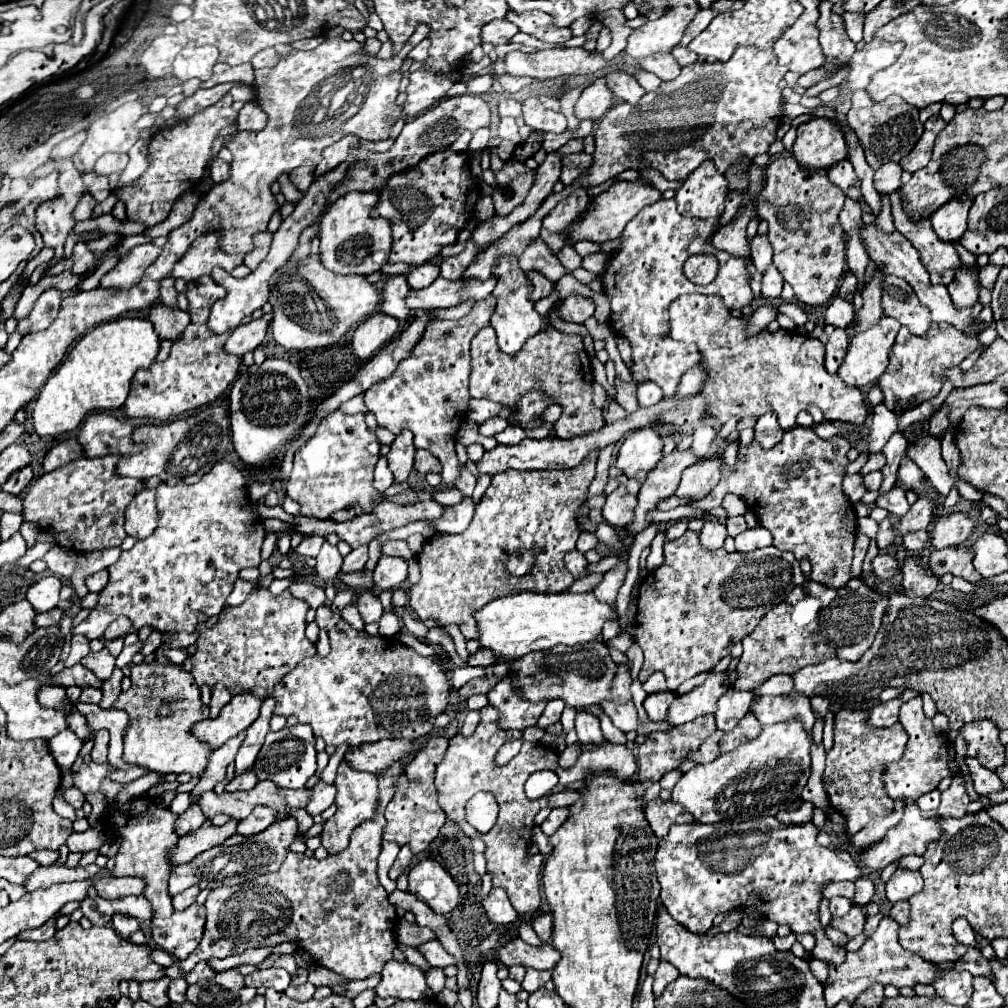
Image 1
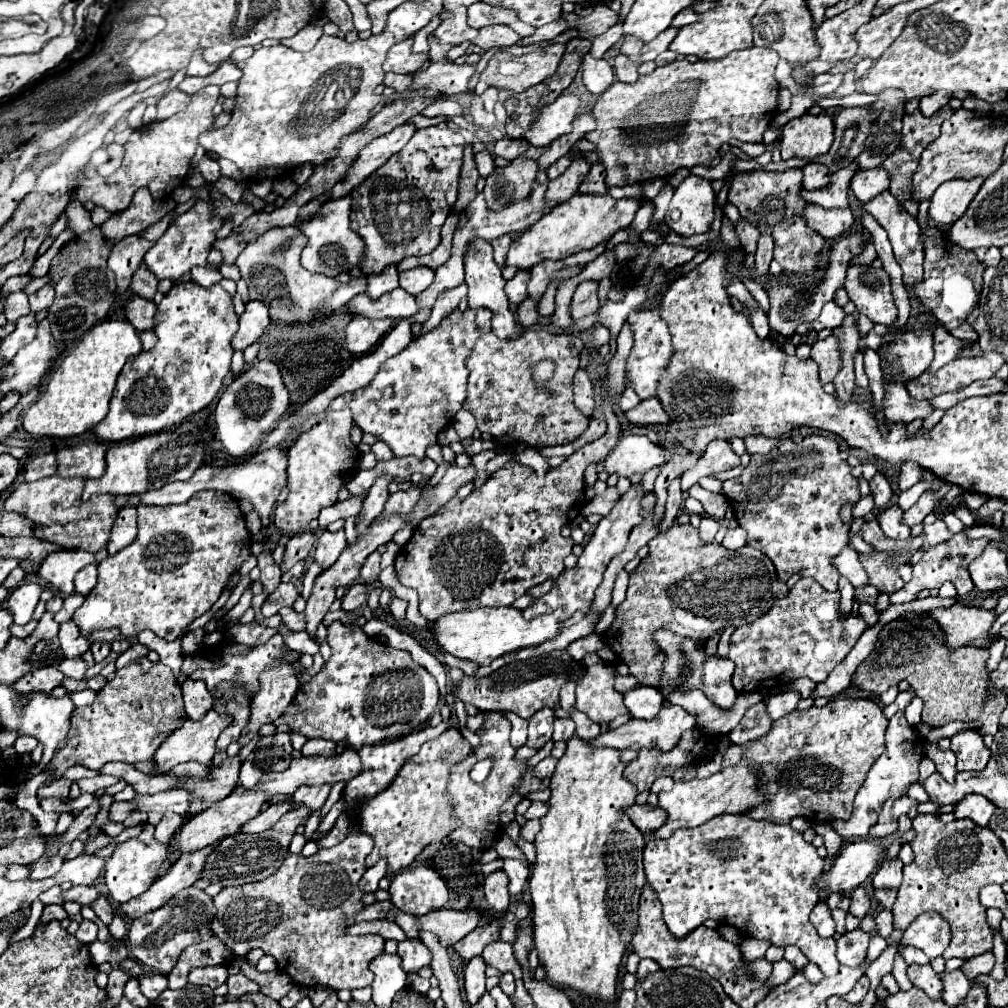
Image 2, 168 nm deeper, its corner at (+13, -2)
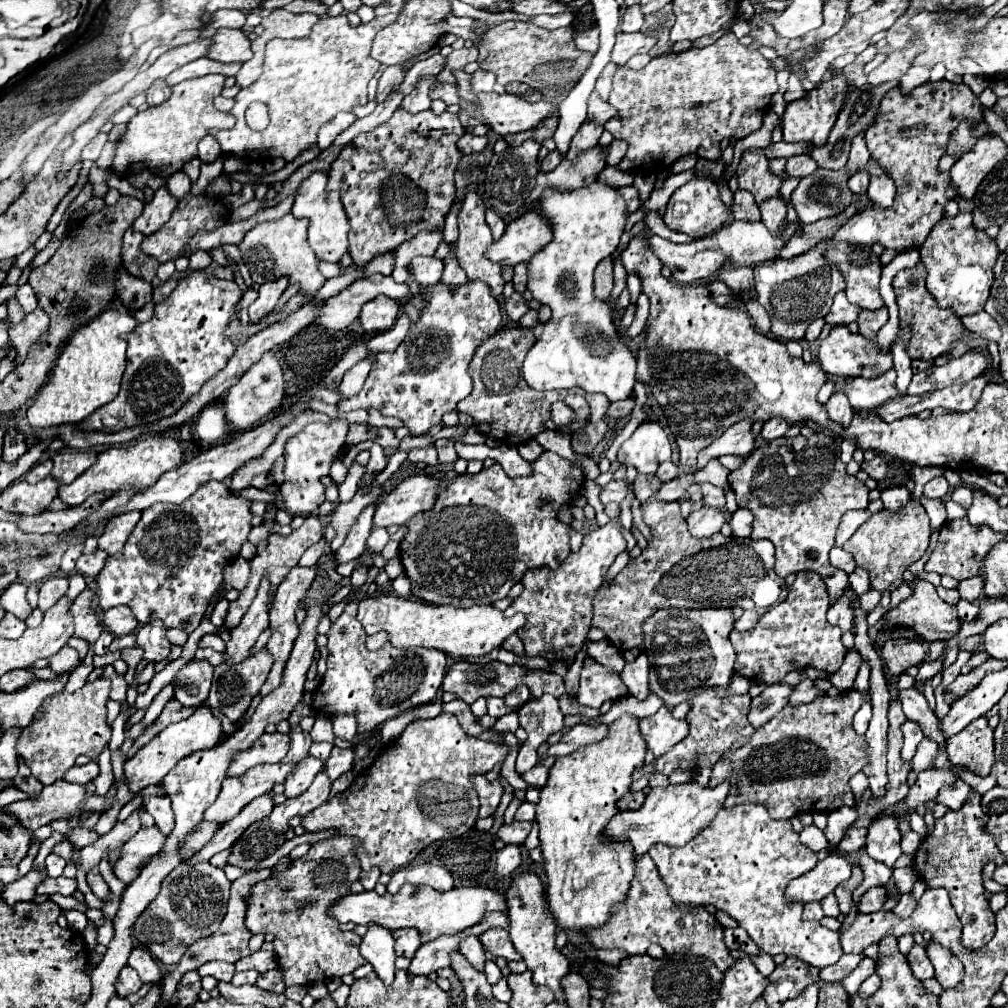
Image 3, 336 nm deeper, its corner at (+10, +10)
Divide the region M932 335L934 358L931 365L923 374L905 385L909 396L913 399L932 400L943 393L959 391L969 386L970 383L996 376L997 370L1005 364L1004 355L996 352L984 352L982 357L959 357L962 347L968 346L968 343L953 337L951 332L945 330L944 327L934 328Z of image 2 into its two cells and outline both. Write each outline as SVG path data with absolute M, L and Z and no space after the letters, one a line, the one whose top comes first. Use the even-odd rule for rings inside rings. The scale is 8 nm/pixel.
M944 327L934 328L932 335L934 358L928 367L929 372L939 371L945 364L959 356L962 347L968 346L966 341L953 337L951 332L945 330Z
M984 352L982 357L957 356L939 371L926 370L905 386L913 399L932 400L943 393L959 391L970 383L996 376L997 370L1003 364L1004 355L996 352Z

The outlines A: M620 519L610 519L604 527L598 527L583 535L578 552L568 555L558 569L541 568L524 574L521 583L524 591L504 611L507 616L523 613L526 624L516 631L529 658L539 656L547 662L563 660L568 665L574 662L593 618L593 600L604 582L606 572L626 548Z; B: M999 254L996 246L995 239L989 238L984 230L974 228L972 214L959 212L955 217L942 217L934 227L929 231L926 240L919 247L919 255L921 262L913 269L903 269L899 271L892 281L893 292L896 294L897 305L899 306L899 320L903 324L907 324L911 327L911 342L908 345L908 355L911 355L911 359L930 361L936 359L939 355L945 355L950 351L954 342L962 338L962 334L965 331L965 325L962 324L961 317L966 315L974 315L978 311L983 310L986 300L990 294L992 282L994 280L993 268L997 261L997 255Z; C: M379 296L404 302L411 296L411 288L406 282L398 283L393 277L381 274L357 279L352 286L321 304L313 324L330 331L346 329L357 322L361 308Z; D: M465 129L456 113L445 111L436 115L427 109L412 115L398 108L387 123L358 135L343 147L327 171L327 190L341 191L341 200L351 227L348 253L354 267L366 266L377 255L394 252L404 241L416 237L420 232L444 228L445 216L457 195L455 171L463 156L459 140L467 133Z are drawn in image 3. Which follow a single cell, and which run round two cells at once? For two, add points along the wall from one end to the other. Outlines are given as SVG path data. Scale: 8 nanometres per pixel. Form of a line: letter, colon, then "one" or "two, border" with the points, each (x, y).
A: one
B: two, border (921, 261), (926, 272), (924, 285), (927, 291), (941, 307), (949, 309), (960, 318)
C: one
D: one

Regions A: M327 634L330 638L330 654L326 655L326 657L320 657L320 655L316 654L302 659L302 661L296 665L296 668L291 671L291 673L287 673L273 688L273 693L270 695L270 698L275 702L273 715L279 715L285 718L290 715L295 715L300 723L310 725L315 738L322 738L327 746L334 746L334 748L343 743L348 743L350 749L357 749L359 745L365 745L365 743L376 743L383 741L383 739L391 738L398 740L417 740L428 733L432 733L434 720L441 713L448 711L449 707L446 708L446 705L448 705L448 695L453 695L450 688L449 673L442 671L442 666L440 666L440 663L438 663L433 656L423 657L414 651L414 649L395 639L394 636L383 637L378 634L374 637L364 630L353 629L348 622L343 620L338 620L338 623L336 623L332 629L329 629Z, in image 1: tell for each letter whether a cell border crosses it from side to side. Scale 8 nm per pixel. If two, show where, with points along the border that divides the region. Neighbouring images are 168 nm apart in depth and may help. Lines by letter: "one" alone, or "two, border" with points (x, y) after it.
A: one

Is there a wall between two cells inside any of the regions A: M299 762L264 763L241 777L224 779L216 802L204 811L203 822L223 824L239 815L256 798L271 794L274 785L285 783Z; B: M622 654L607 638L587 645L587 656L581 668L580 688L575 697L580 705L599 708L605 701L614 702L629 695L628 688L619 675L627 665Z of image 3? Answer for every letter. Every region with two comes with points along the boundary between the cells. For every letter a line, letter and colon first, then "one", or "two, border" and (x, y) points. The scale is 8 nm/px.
A: one
B: two, border (587, 656), (591, 656), (618, 674)

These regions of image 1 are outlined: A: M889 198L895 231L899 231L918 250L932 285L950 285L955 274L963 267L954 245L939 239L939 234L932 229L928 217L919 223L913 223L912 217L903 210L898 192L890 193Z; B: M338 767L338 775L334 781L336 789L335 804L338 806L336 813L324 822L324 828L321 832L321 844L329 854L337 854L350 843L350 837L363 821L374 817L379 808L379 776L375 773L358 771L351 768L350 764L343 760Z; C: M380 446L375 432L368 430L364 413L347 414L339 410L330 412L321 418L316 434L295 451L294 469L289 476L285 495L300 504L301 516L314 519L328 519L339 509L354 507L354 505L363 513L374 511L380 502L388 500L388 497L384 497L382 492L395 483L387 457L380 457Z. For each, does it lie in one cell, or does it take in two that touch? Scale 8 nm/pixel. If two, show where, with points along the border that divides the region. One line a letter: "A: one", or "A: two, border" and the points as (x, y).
A: one
B: one
C: two, border (379, 456), (374, 465), (372, 484), (381, 492)

